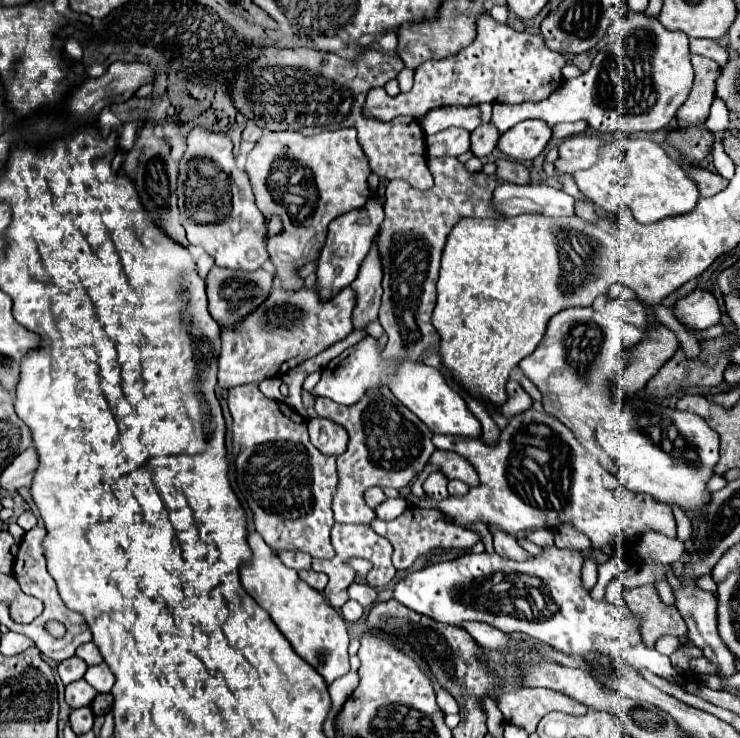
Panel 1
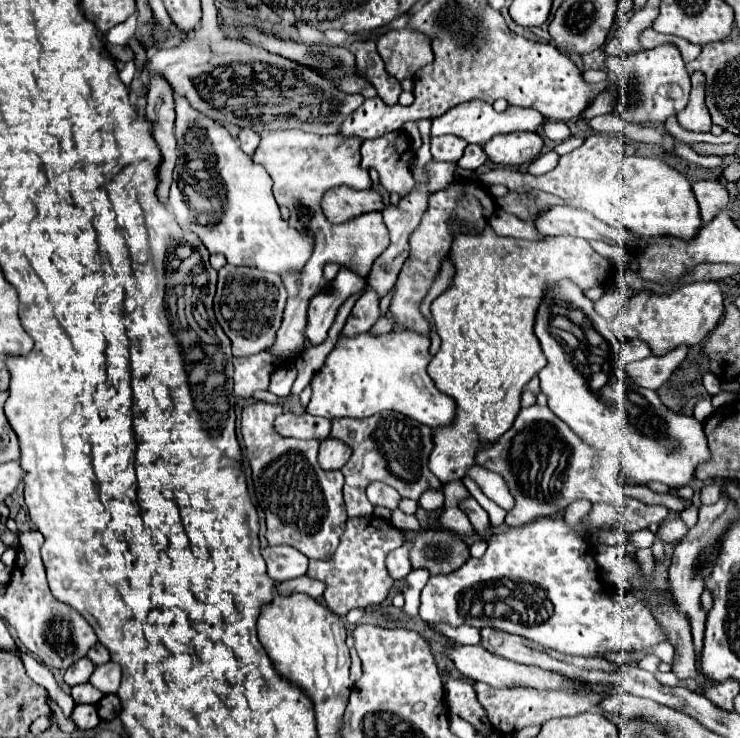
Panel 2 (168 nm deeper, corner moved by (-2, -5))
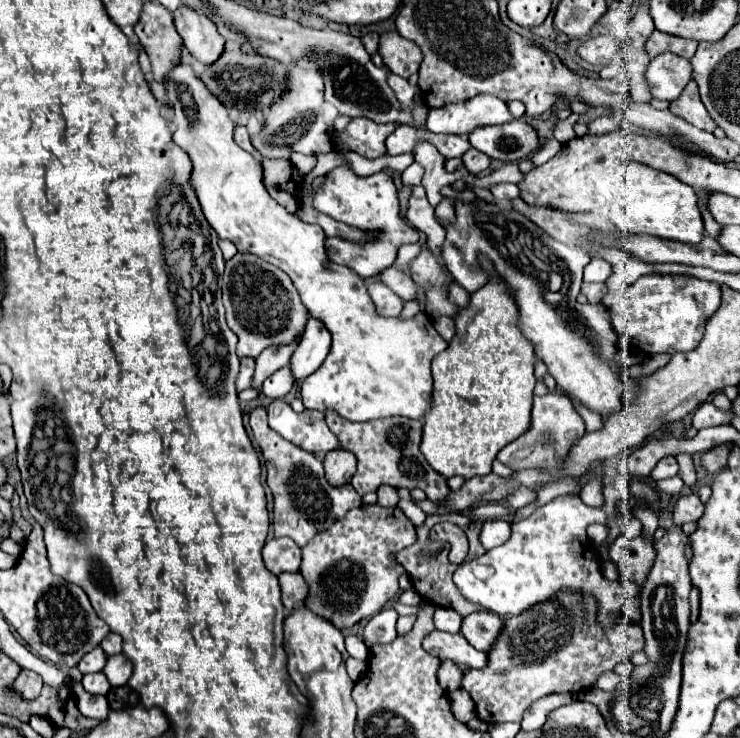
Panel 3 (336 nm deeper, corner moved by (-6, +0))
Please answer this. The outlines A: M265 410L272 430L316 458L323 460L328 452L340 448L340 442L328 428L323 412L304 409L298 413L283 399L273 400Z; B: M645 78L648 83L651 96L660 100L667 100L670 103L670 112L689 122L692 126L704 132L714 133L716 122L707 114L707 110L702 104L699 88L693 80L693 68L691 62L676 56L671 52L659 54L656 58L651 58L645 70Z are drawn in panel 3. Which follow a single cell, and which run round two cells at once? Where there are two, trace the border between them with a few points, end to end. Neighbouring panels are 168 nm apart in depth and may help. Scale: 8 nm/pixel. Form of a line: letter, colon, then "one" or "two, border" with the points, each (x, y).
A: one
B: two, border (692, 78), (683, 88), (682, 92), (669, 102)

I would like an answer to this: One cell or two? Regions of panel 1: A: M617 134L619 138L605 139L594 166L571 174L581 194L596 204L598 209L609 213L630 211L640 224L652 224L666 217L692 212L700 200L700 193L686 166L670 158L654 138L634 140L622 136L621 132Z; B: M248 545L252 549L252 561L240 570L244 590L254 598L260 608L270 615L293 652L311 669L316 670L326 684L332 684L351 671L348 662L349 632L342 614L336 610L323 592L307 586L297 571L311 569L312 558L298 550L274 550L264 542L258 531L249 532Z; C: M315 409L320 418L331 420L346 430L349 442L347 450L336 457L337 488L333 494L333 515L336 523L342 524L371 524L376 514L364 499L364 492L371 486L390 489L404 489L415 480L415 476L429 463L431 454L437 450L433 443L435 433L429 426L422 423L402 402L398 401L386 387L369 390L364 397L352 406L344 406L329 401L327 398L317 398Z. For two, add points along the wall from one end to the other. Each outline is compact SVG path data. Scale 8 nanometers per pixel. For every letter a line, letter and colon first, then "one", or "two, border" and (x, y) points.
A: one
B: two, border (274, 550), (275, 555), (285, 565), (297, 570)
C: one

